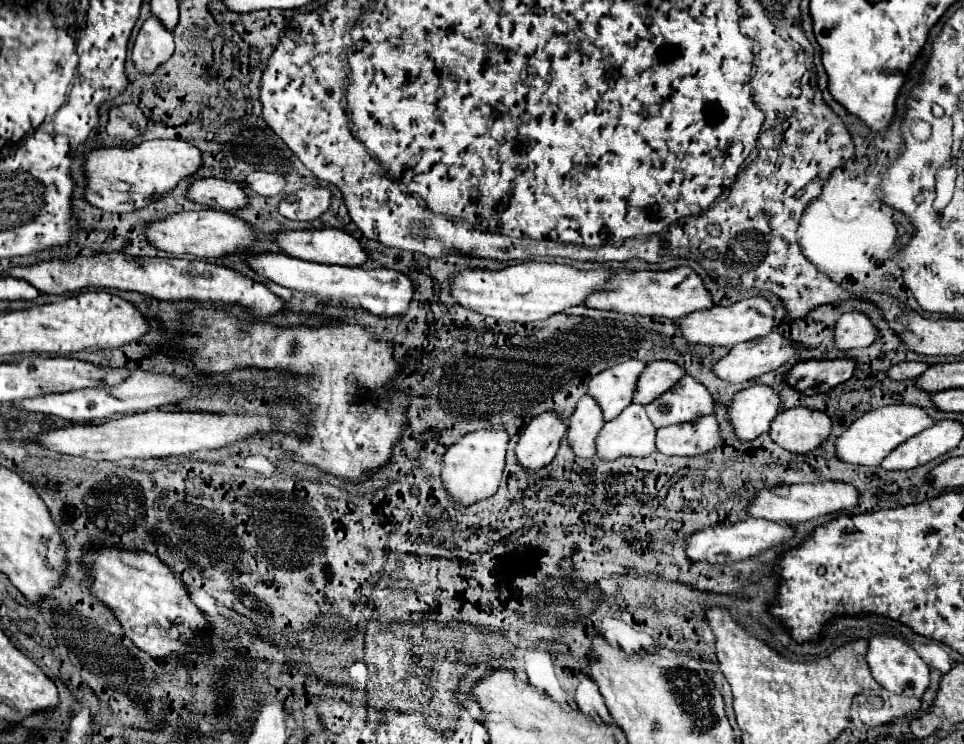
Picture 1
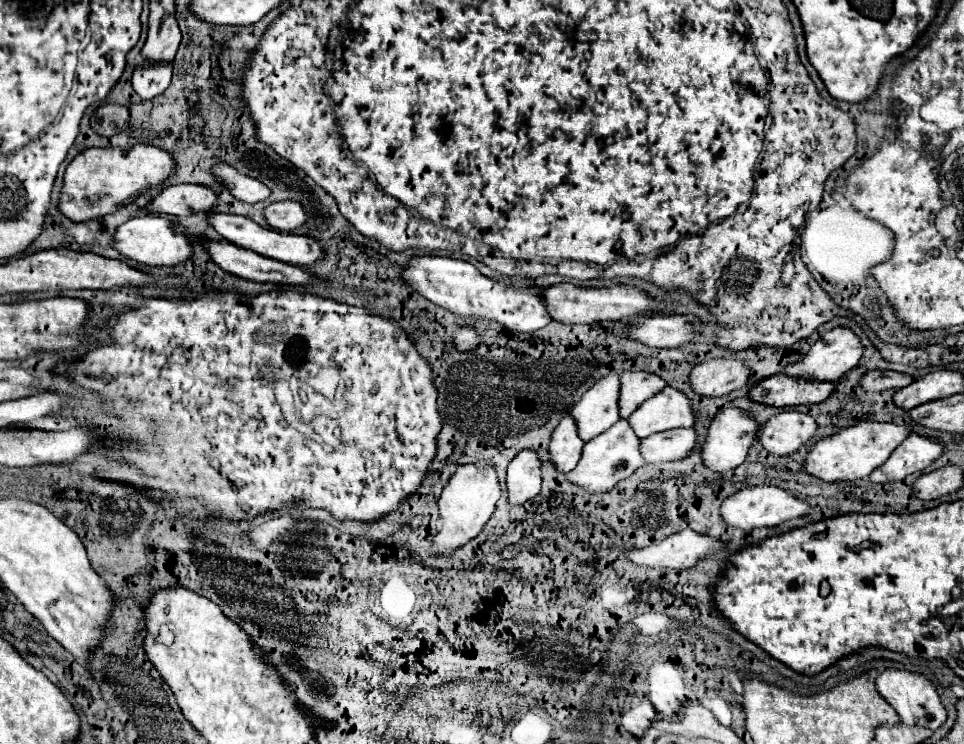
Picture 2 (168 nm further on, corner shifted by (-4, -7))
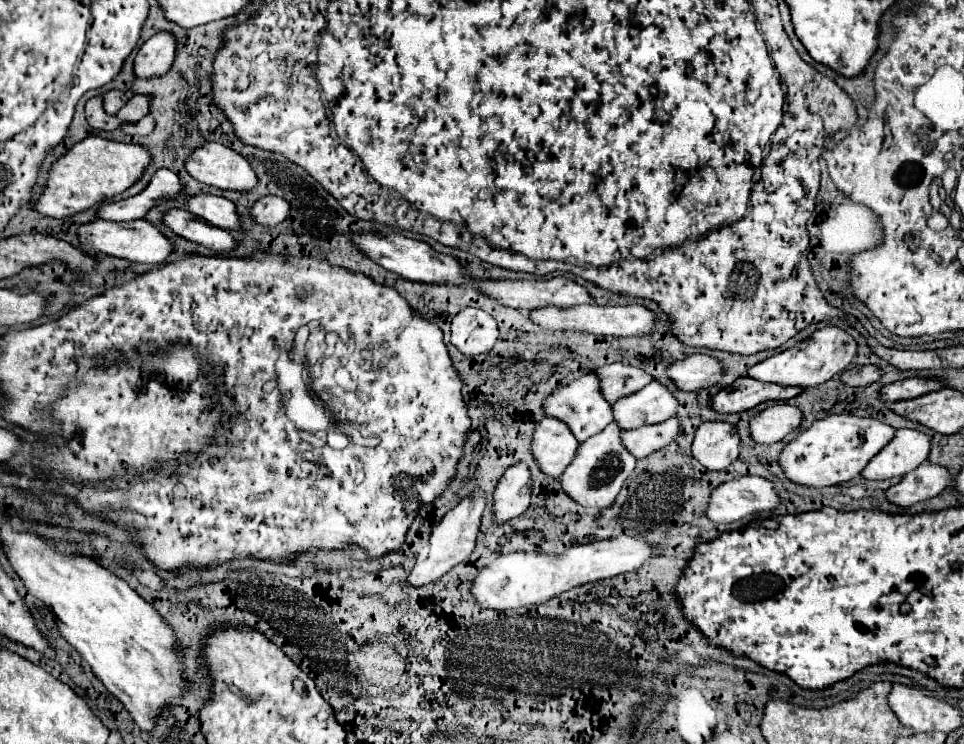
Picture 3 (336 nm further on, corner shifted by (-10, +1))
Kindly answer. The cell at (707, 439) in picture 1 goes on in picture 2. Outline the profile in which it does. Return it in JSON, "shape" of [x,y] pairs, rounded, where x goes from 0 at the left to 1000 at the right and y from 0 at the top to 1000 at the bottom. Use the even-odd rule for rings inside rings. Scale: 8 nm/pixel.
{"shape":[[[705,575],[666,589],[664,608],[670,621],[695,621],[716,610],[720,597],[722,597],[722,581],[718,575]]]}

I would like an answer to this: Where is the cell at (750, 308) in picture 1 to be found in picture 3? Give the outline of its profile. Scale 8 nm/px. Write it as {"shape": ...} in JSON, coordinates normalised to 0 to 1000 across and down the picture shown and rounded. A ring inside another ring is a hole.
{"shape":[[[604,411],[604,414],[560,414],[552,417],[550,427],[560,435],[564,444],[604,444],[604,446],[614,446],[614,449],[631,449],[631,452],[672,452],[678,446],[680,435],[680,422],[668,411]]]}

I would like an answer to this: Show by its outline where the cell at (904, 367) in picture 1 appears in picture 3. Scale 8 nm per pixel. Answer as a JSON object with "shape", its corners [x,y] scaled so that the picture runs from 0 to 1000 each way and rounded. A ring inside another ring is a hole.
{"shape":[[[884,492],[880,495],[876,503],[871,503],[871,508],[880,516],[880,519],[900,519],[905,513],[911,513],[915,505],[913,505],[913,495],[911,492]]]}

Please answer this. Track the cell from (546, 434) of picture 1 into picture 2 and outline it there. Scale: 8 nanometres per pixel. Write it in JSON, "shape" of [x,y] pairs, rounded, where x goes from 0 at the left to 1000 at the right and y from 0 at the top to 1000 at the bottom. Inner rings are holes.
{"shape":[[[541,605],[525,634],[525,656],[529,677],[544,677],[560,661],[560,618],[554,605]]]}

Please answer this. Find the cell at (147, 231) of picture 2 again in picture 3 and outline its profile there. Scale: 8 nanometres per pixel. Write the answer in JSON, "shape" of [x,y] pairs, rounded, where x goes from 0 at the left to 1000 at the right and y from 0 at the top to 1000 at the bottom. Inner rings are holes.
{"shape":[[[98,296],[93,301],[83,304],[81,309],[83,325],[91,339],[110,339],[114,344],[131,347],[135,352],[147,355],[168,355],[178,341],[180,328],[174,317],[170,317],[158,298],[154,296],[137,296],[137,298],[114,298],[114,296]]]}

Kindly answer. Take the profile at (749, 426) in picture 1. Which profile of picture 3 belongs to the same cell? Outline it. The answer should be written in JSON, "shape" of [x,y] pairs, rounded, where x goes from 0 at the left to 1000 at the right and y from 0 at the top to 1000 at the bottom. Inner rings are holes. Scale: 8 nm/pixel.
{"shape":[[[730,567],[720,586],[718,610],[734,632],[755,629],[768,610],[768,586],[755,567]]]}

